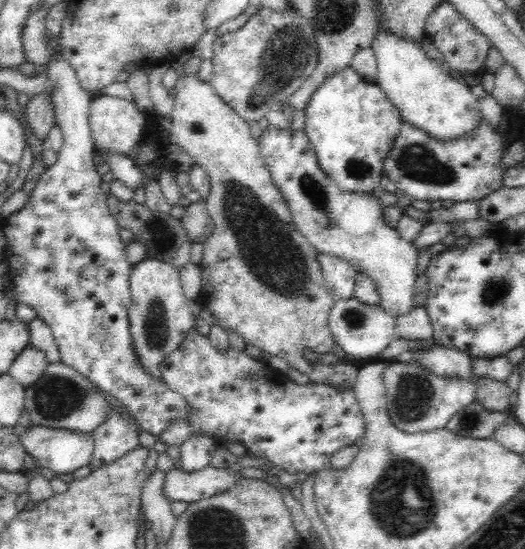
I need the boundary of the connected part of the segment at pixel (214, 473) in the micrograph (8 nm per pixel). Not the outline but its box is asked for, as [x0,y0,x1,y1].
[162,465,242,504]

